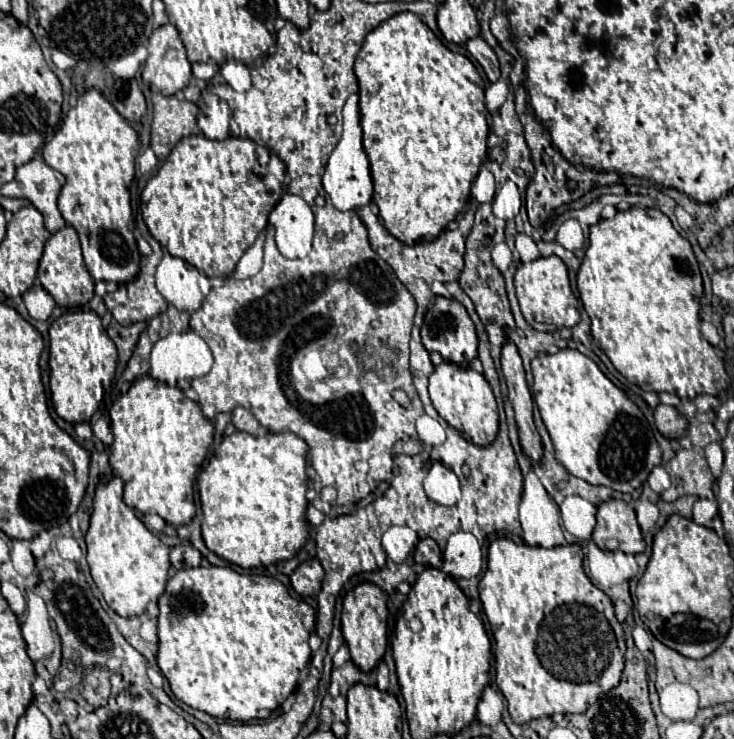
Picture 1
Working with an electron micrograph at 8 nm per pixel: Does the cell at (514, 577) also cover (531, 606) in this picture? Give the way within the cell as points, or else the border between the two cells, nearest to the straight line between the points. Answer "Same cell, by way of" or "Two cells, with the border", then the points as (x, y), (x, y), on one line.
Same cell, by way of (531, 584)

